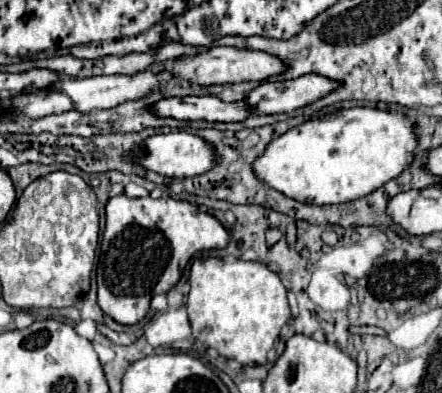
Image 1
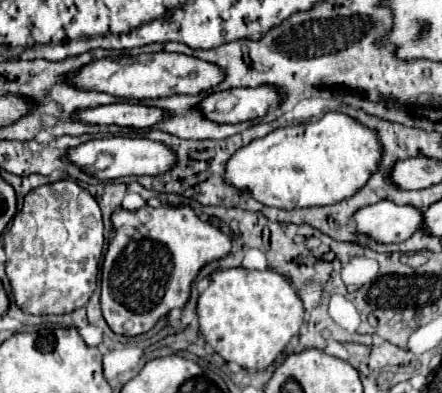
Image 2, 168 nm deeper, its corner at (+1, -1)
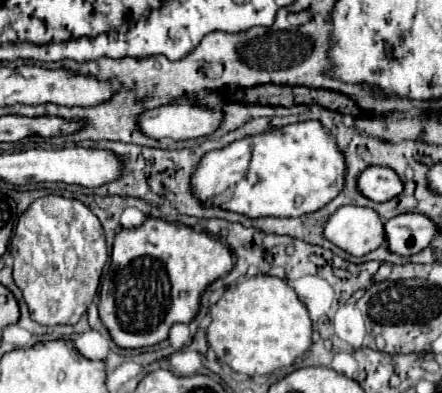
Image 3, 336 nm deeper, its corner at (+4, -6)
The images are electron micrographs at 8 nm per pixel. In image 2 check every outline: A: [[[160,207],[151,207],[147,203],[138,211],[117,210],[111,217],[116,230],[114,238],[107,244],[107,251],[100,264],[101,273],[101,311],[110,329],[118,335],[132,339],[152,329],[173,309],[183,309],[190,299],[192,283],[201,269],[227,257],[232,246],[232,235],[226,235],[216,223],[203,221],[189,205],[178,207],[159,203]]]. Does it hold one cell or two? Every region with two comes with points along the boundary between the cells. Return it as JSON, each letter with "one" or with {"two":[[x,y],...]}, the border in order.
{"A":"one"}

